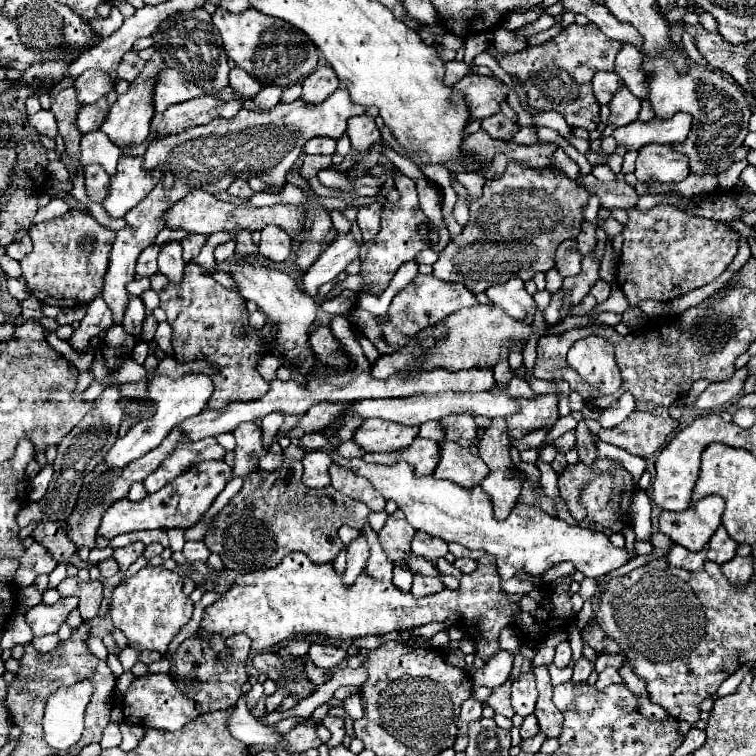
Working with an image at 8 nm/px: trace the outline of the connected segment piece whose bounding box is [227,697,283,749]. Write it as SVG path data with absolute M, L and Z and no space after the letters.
M241 697L233 709L233 713L227 719L227 729L235 739L239 739L245 745L269 745L273 749L279 747L283 741L283 735L275 733L275 725L263 725L259 719L255 719L247 705L245 697Z

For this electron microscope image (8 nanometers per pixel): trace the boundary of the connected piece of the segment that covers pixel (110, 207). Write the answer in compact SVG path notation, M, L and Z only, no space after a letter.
M121 157L117 165L117 175L111 177L109 197L103 201L105 211L113 219L125 217L129 209L133 209L149 195L161 175L163 167L145 169L143 157Z

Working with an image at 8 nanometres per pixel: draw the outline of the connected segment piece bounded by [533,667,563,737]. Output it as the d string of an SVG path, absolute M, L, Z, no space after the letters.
M533 667L533 673L537 677L537 689L539 689L539 699L535 707L535 717L539 719L539 727L547 737L559 737L563 715L551 701L553 685L549 679L549 671L547 667Z

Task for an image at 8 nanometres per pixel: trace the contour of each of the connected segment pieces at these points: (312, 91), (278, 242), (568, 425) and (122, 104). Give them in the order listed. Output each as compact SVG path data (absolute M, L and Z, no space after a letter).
M329 65L315 69L305 81L303 81L303 95L307 103L323 103L335 89L339 87L339 79L335 71L331 71Z
M267 225L261 231L259 253L273 263L281 263L291 255L291 237L283 229L275 225Z
M571 415L559 418L557 423L547 434L546 443L552 443L555 439L563 435L565 432L575 429L577 425L578 421L575 420Z
M155 51L153 57L151 57L151 59L145 63L145 67L141 69L141 73L135 77L135 81L131 83L129 91L127 91L127 93L121 93L119 99L115 101L115 105L111 107L109 117L107 117L107 121L103 123L101 131L103 131L113 143L117 143L119 147L127 147L127 145L133 145L133 143L143 143L143 141L147 139L147 135L149 135L149 123L151 123L151 119L153 119L153 115L155 115L155 111L153 111L153 87L155 87L157 77L159 77L159 73L161 73L163 69L167 69L167 65L165 65L163 57L157 55L157 51Z

